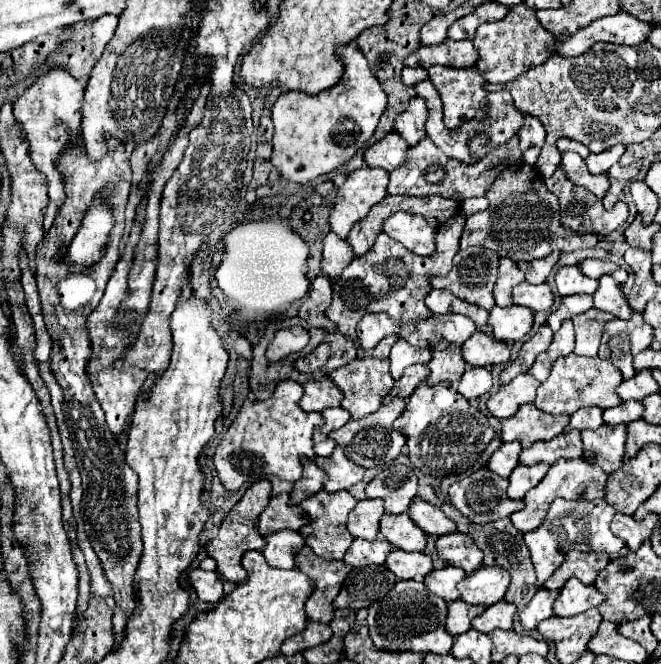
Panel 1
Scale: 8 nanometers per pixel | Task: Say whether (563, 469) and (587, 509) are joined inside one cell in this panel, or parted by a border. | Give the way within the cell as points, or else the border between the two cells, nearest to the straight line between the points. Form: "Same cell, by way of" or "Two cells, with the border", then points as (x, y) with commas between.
Two cells, with the border (523, 535), (536, 530), (536, 528), (540, 527), (540, 524), (544, 523), (554, 500), (561, 498), (571, 501), (605, 499)

